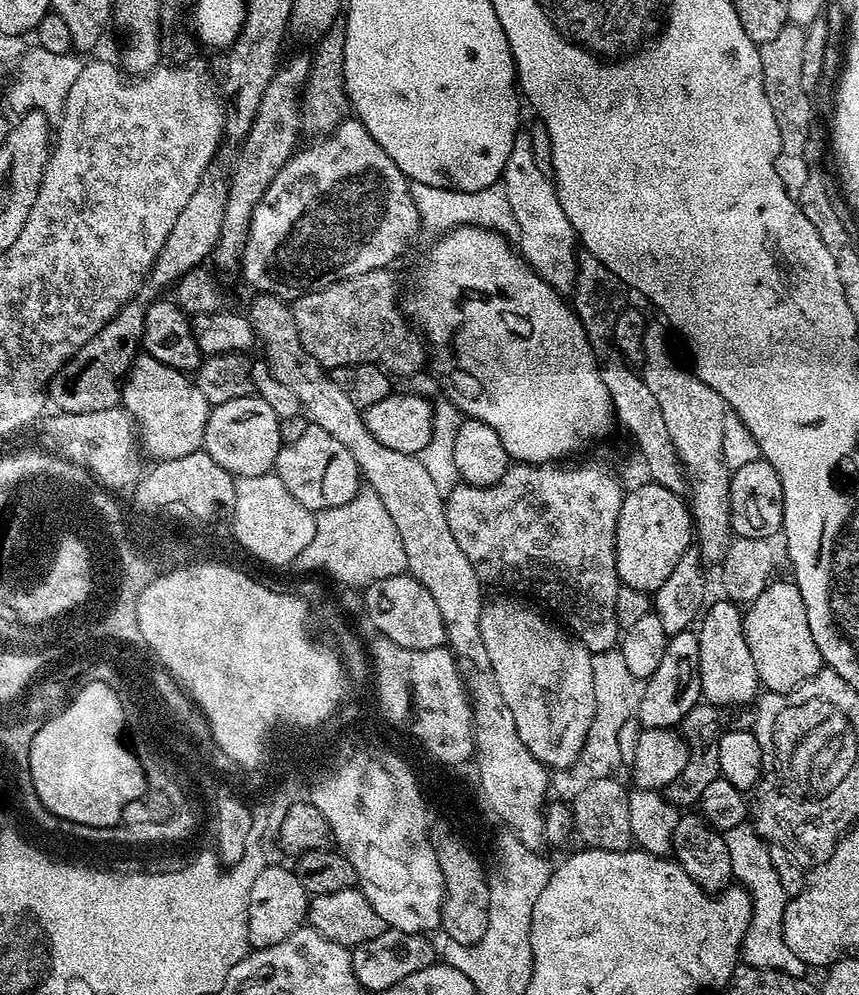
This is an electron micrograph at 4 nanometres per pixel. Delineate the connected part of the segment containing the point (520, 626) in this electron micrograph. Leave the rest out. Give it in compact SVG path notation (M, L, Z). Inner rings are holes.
M508 594L485 599L480 615L482 642L526 749L549 769L568 770L578 756L575 751L560 752L560 743L579 720L589 721L596 708L592 653L563 627L555 628L551 619L543 620L520 600Z

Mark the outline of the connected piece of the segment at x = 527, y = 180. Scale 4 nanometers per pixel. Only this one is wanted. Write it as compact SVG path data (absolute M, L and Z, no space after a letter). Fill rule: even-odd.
M527 131L517 132L514 146L510 146L510 158L506 158L502 187L516 219L520 255L557 292L571 293L576 283L576 256L572 252L576 247L575 232L558 202L553 177L547 172L540 172L534 162L534 150L530 146Z

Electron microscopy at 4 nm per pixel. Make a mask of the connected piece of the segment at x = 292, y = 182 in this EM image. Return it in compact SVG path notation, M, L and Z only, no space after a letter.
M355 118L343 120L335 130L327 133L326 138L317 140L320 140L317 144L312 144L309 148L304 149L301 147L285 162L285 165L278 170L277 176L270 182L266 192L262 194L261 200L254 206L249 236L243 251L242 276L244 274L245 282L250 287L256 288L252 290L257 293L292 298L297 294L315 289L325 282L346 279L349 276L364 275L368 271L376 269L385 269L388 265L391 265L391 260L400 255L403 248L415 238L416 230L420 224L422 225L420 211L416 209L416 203L412 197L412 184L398 170L398 166L394 166L390 154L386 154L386 150L382 150L382 146L378 146L378 142L374 142L374 138L370 138L370 130L366 130L366 126L361 120Z

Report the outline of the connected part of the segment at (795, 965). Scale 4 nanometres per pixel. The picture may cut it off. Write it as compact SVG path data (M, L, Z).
M744 821L725 832L724 841L730 853L732 875L751 895L750 926L747 927L741 948L743 963L802 978L807 973L808 967L794 954L790 946L786 945L784 936L785 906L790 897L785 894L782 882L775 873L766 840L758 835L758 831L749 821Z

